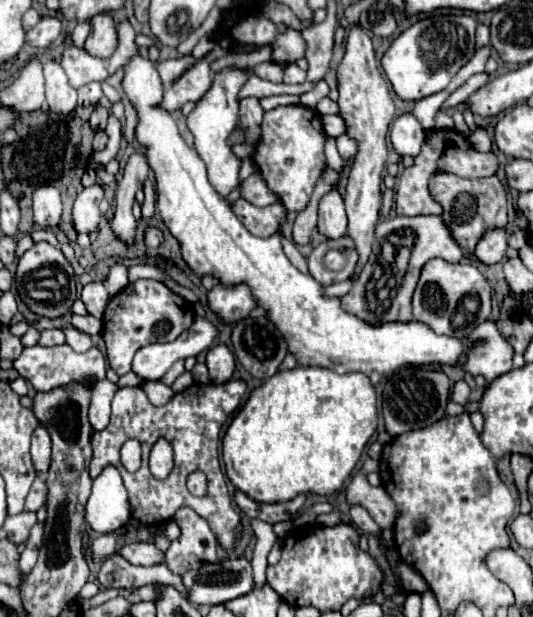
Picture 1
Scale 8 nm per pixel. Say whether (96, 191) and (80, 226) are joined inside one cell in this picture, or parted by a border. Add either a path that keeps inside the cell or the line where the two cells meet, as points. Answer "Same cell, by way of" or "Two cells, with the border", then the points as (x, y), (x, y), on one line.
Same cell, by way of (82, 218)

